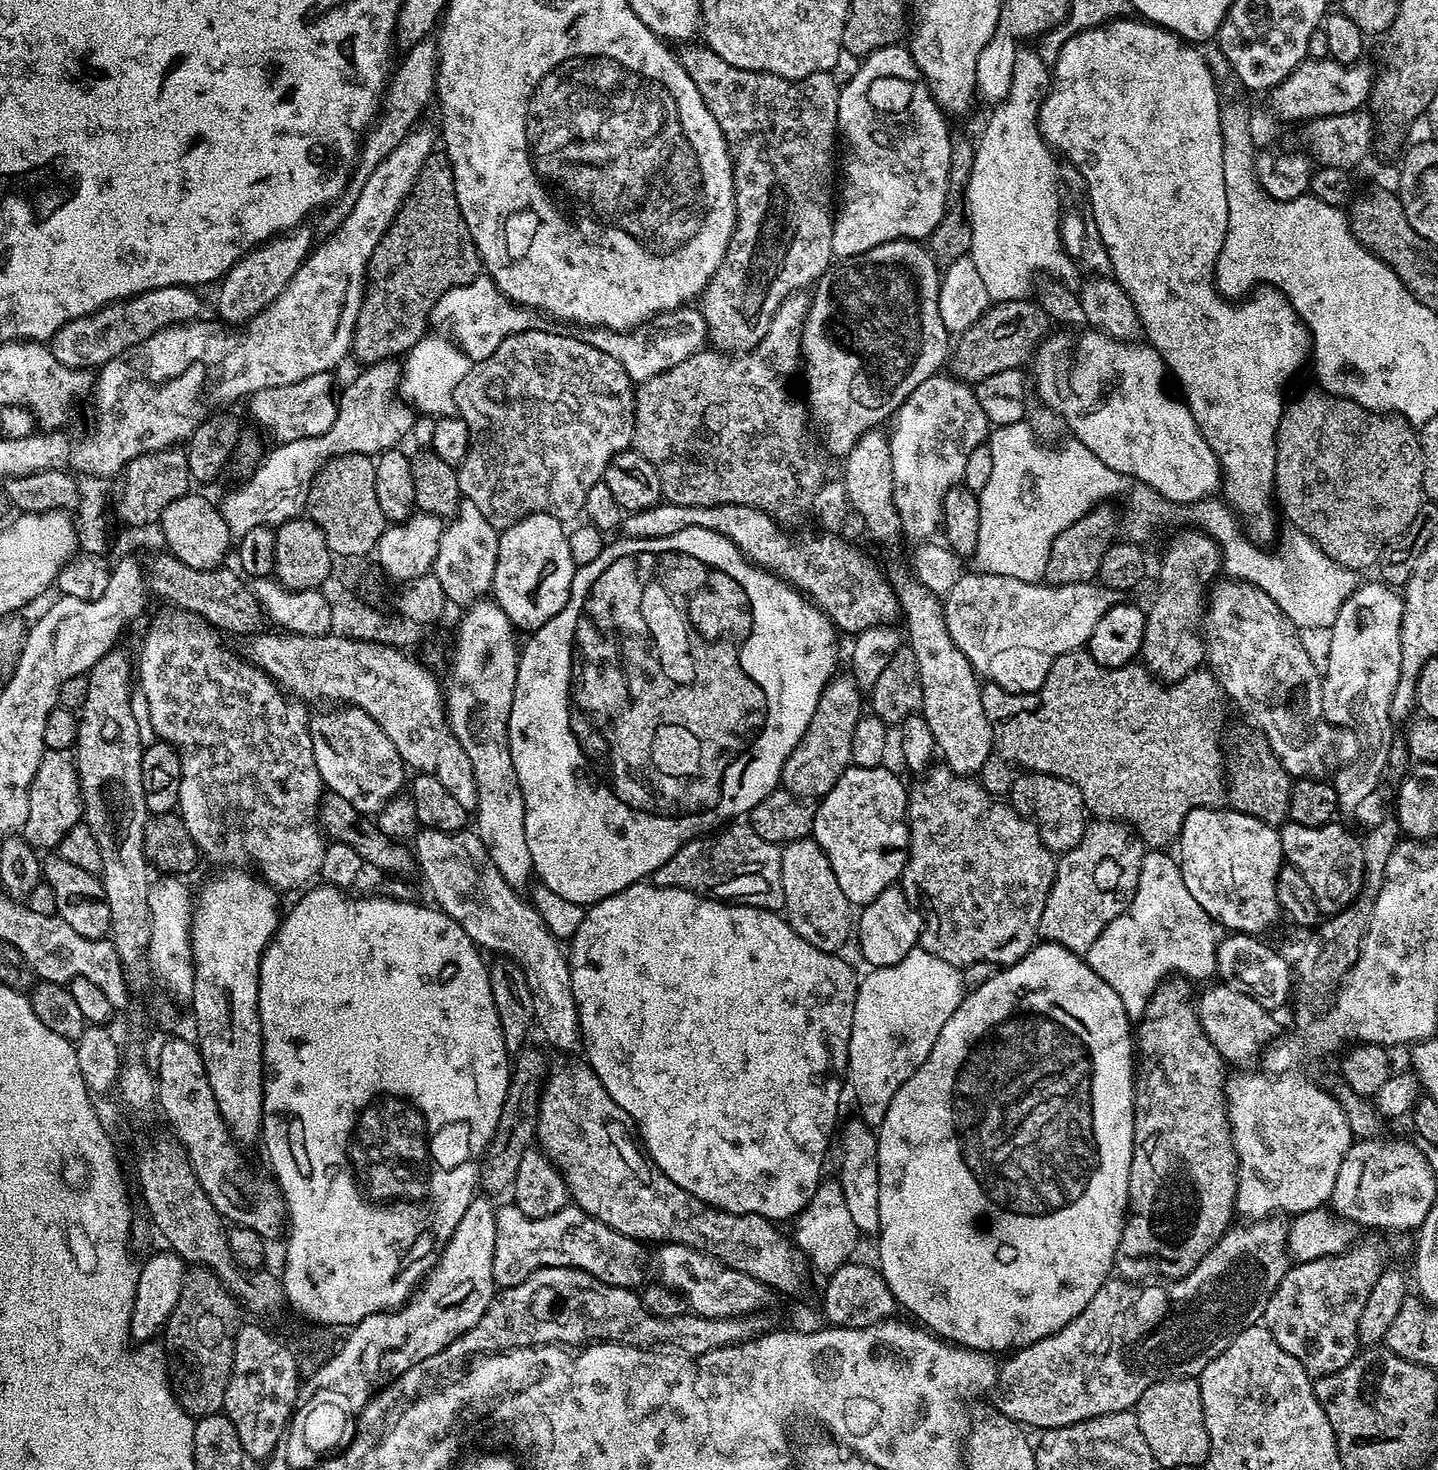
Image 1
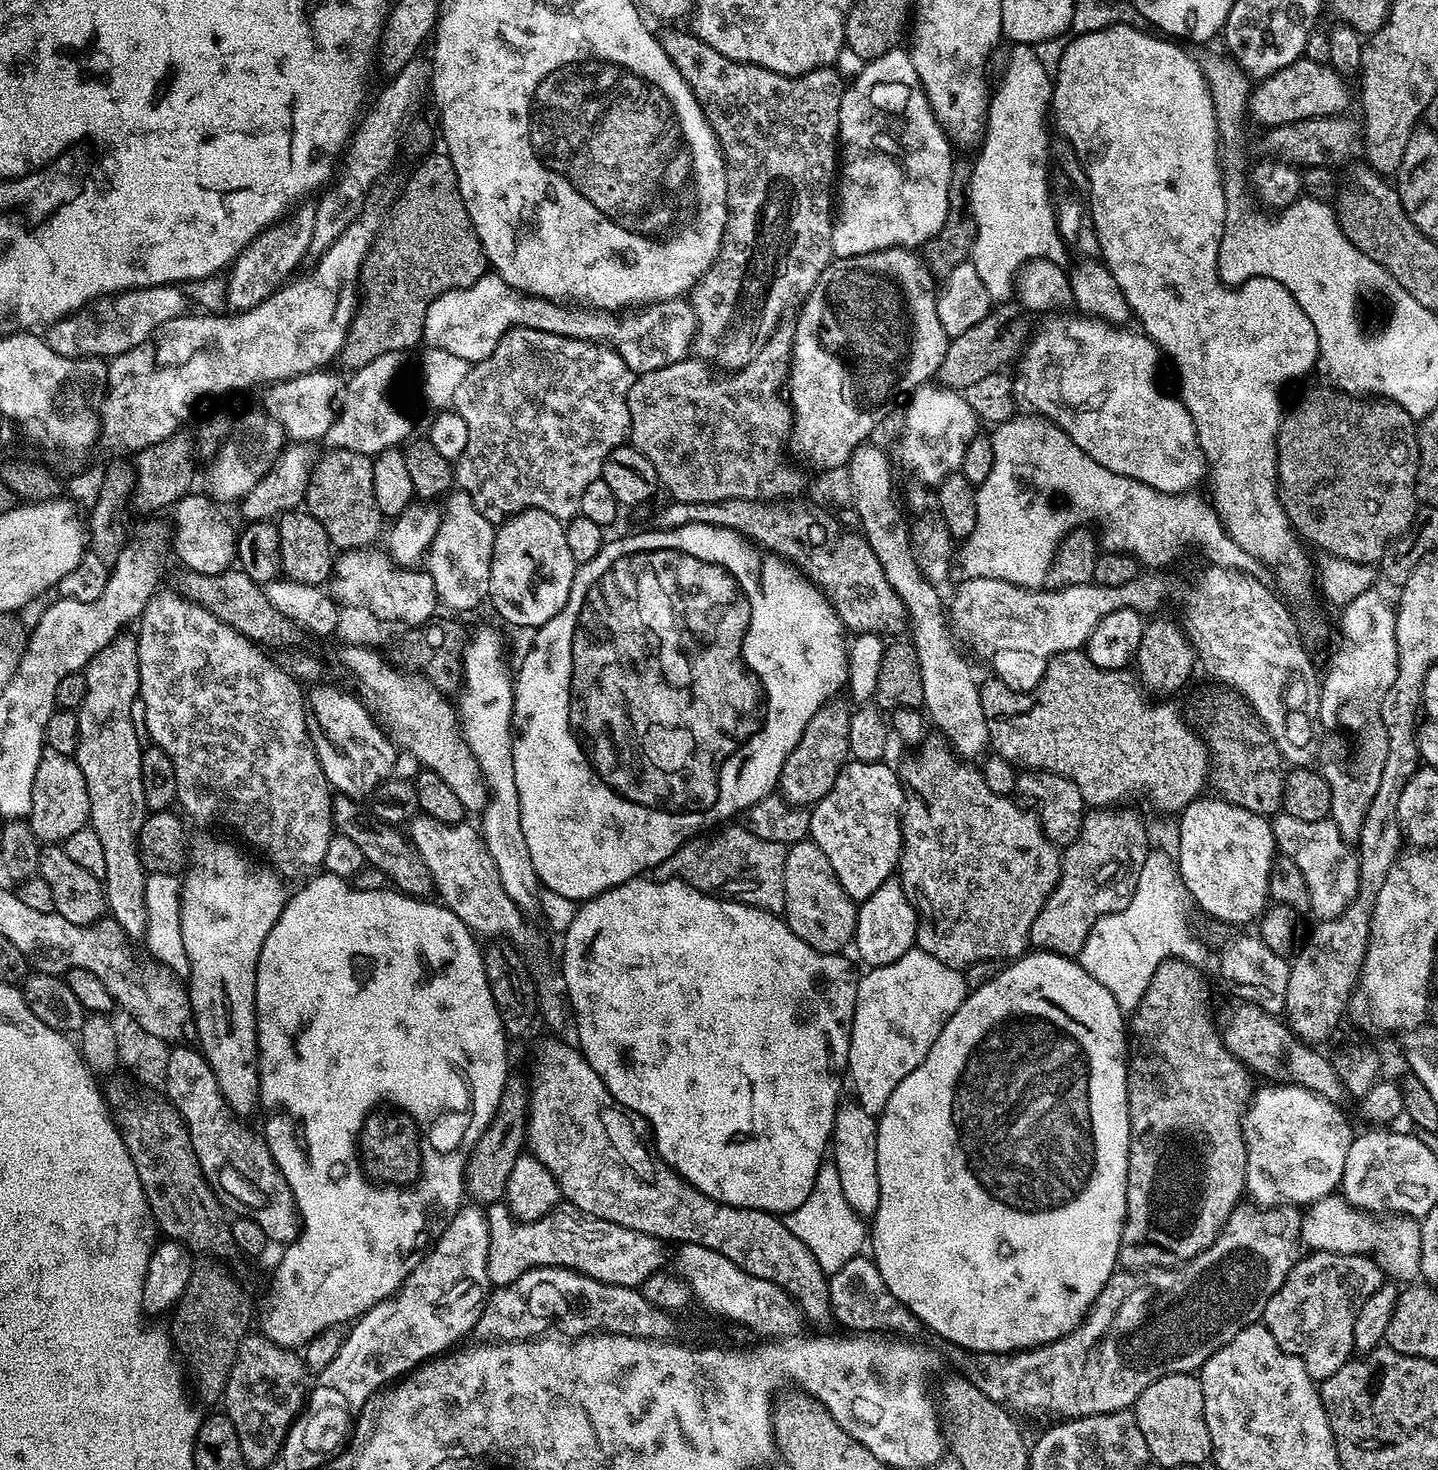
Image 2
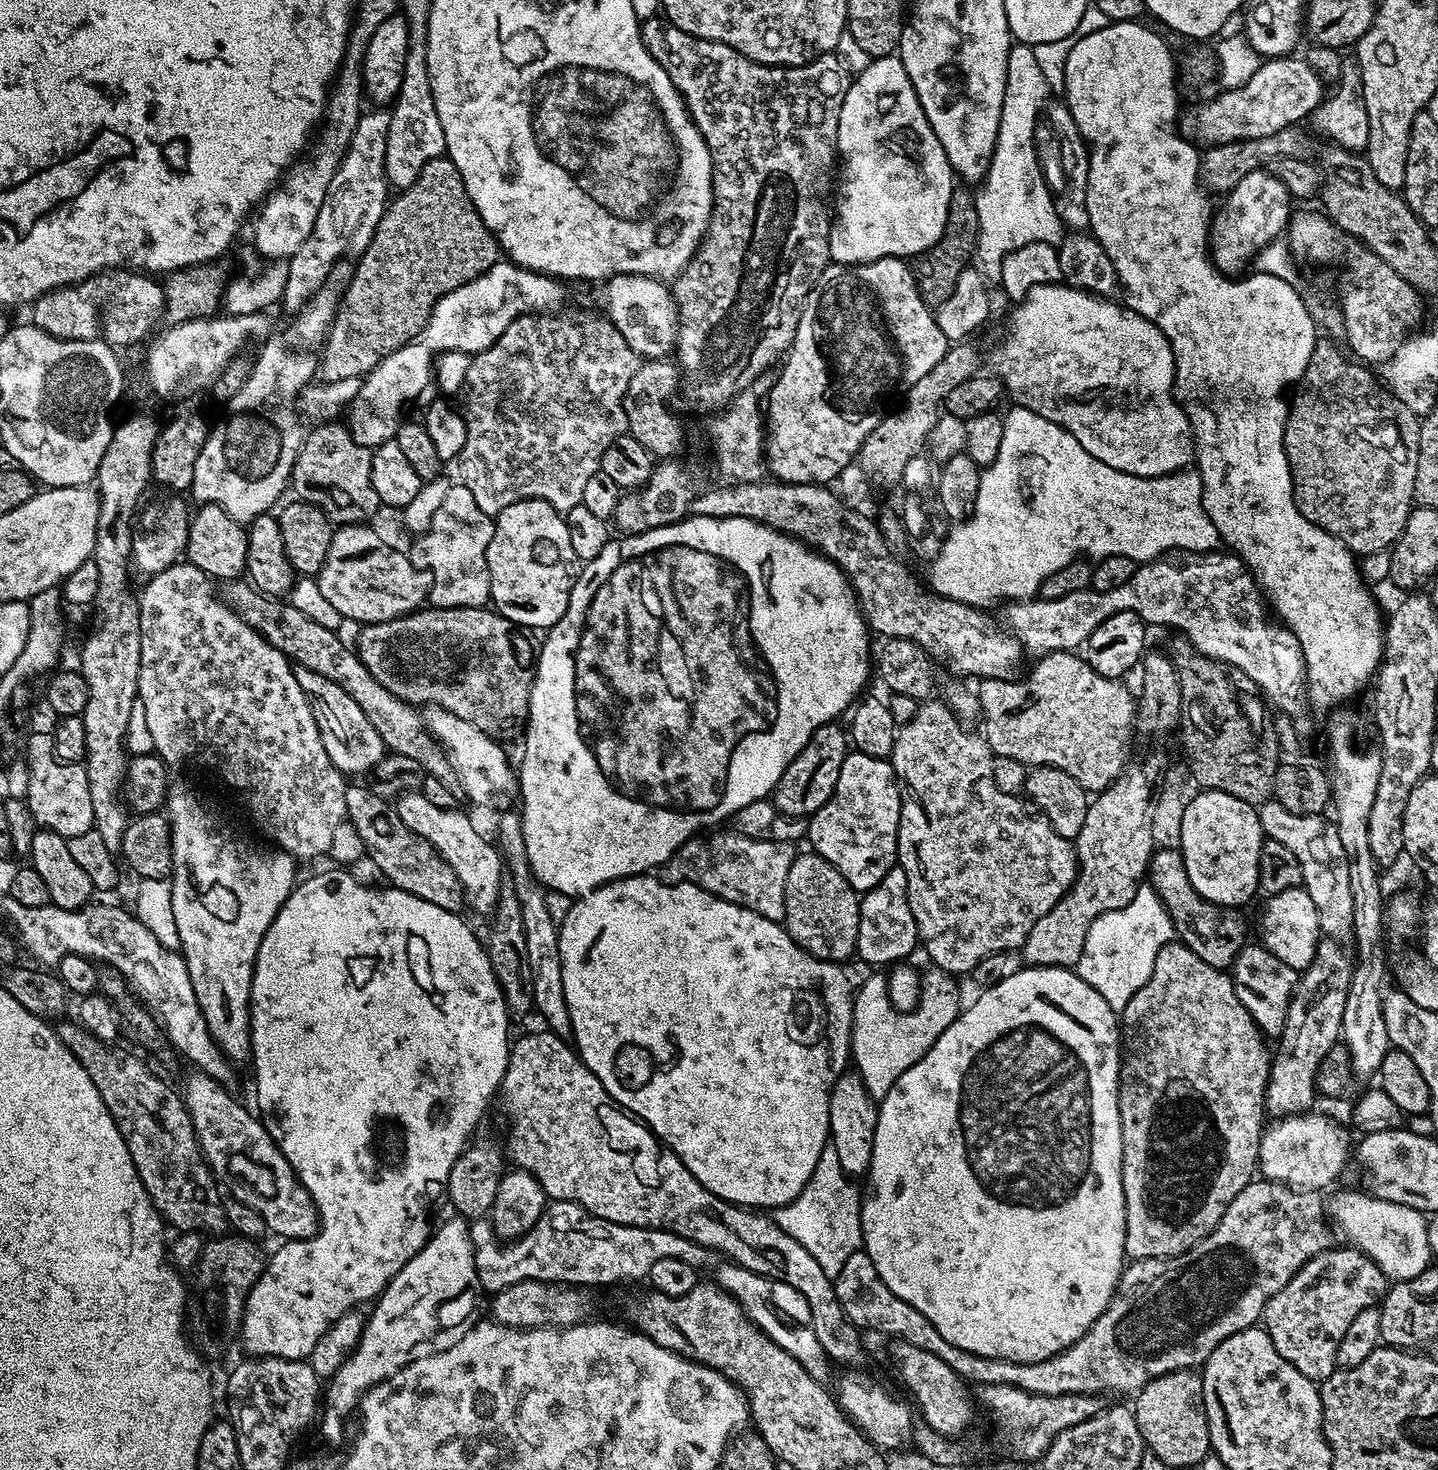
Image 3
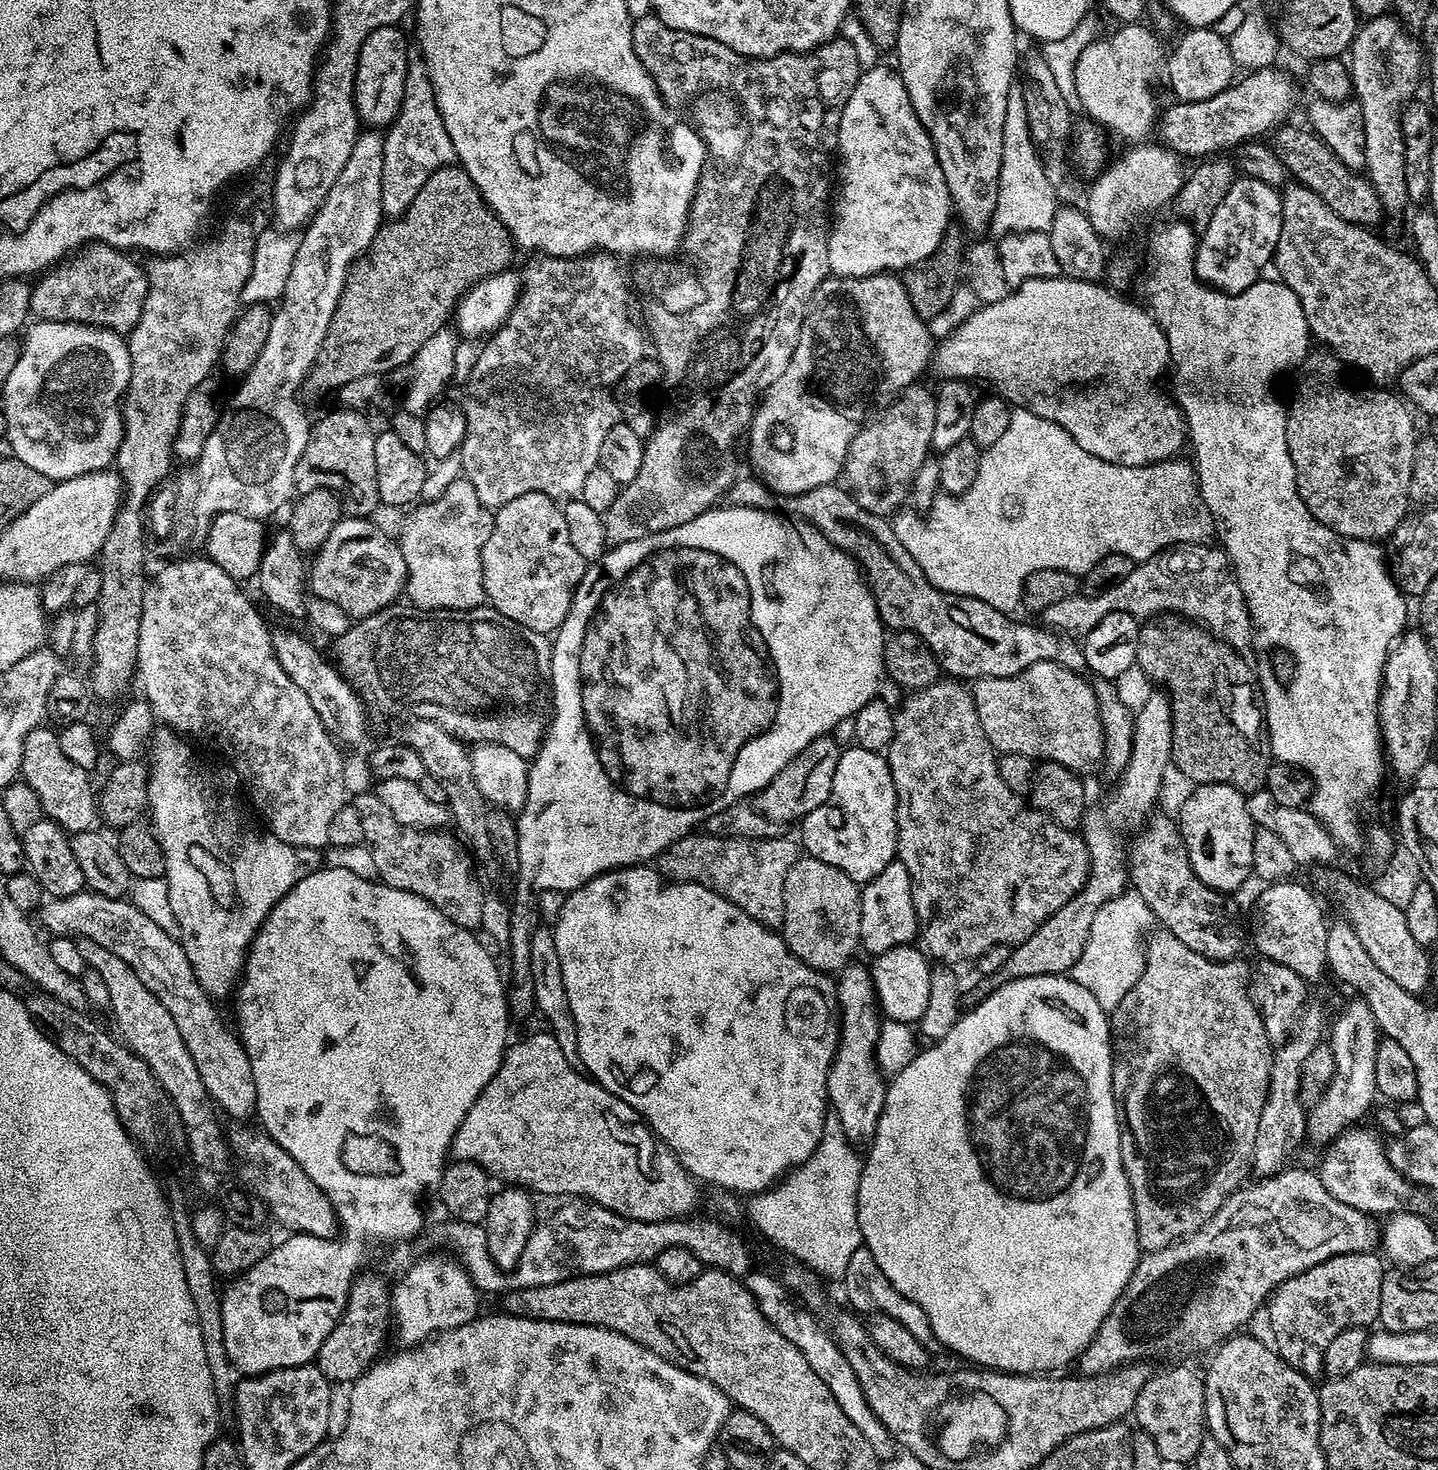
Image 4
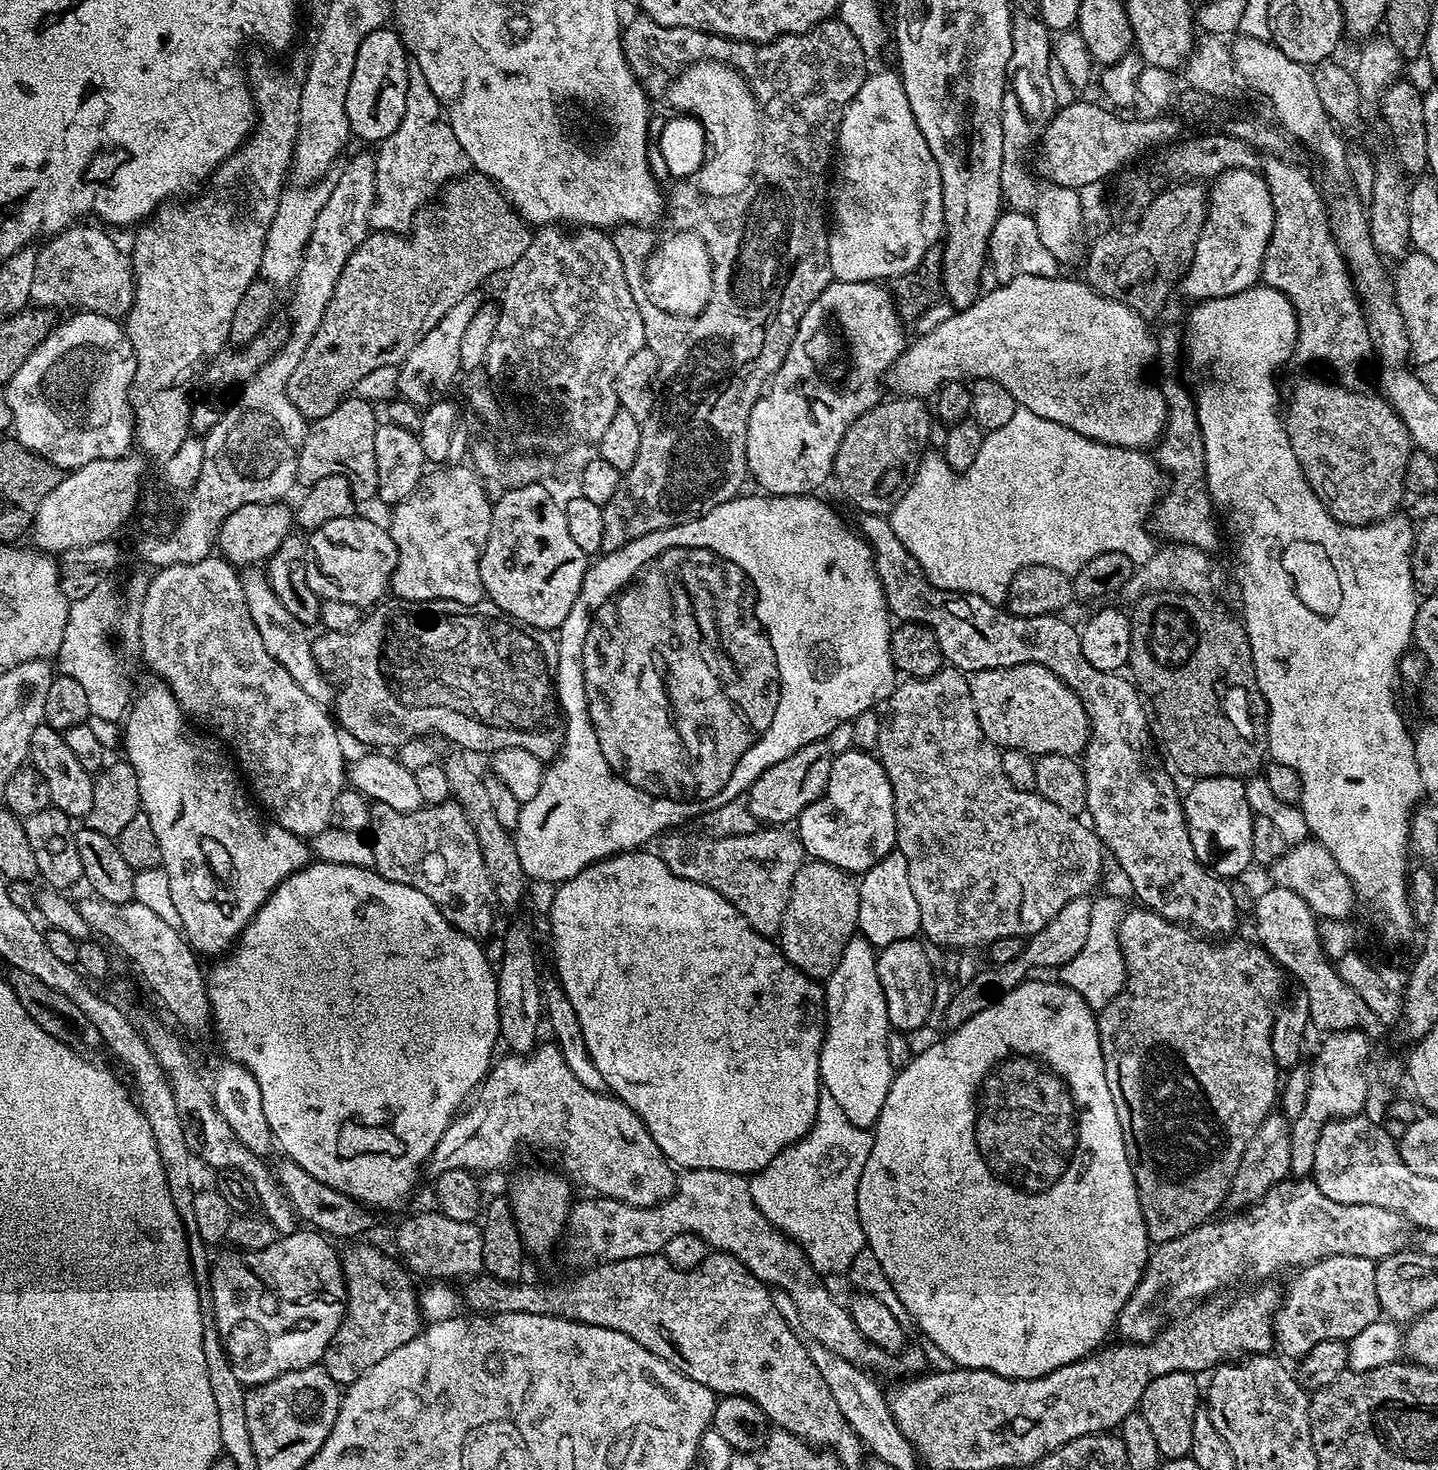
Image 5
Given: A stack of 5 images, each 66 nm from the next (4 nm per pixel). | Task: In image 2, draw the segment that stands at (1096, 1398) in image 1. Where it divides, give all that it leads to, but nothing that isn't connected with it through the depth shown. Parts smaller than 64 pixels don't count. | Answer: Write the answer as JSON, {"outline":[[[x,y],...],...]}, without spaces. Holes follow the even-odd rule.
{"outline":[[[1237,1204],[1216,1241],[1183,1264],[1148,1268],[1148,1280],[1132,1280],[1132,1276],[1122,1276],[1118,1270],[1113,1272],[1084,1321],[1060,1340],[1041,1348],[1007,1354],[970,1352],[949,1340],[940,1340],[938,1346],[959,1375],[978,1386],[986,1398],[1012,1410],[1026,1408],[1030,1412],[1057,1412],[1060,1415],[1057,1417],[1075,1418],[1131,1409],[1150,1382],[1158,1382],[1158,1378],[1166,1374],[1195,1373],[1218,1349],[1226,1346],[1234,1334],[1257,1323],[1264,1315],[1266,1302],[1270,1302],[1282,1282],[1286,1282],[1292,1267],[1301,1260],[1301,1209],[1291,1204],[1252,1204]],[[1124,1296],[1132,1296],[1132,1300],[1124,1304]],[[1124,1312],[1128,1312],[1128,1316],[1124,1316]],[[1144,1312],[1148,1312],[1148,1316],[1144,1316]]]}

